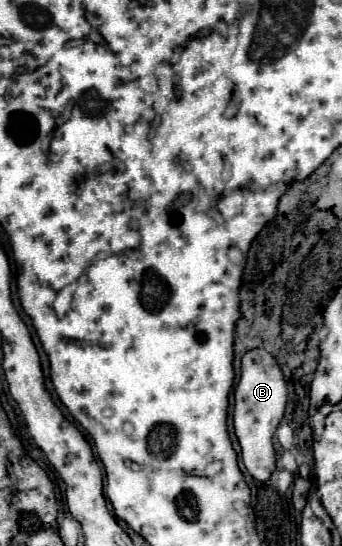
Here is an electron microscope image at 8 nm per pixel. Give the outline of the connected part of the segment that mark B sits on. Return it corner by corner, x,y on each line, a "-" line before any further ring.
262,348
248,351
242,357
242,371
234,389
234,433
242,447
242,461
248,473
258,481
268,481
274,471
272,435
284,417
288,384
276,359

